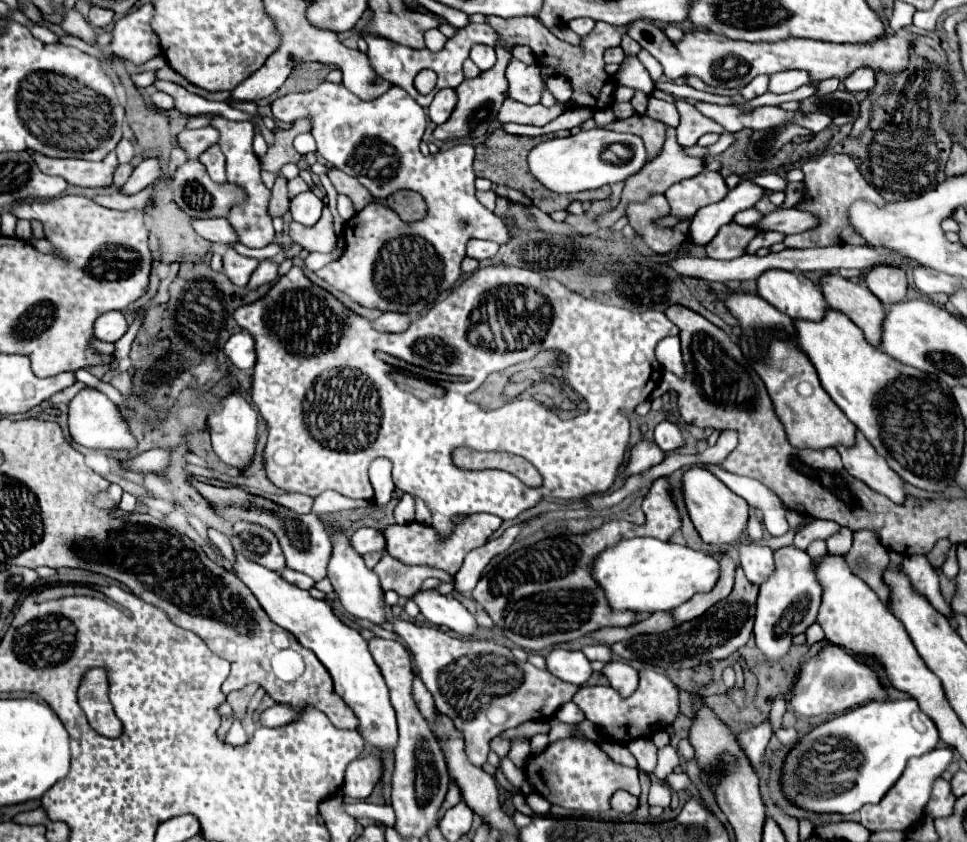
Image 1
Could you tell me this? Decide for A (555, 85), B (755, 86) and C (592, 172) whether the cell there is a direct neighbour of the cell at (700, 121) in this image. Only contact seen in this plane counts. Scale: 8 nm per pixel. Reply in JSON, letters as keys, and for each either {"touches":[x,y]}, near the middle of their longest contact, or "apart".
{"A":"apart","B":"apart","C":"apart"}

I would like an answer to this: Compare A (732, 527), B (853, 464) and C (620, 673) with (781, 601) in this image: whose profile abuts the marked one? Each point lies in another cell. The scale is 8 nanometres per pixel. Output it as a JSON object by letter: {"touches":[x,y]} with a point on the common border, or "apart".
{"A":"apart","B":"apart","C":"apart"}

